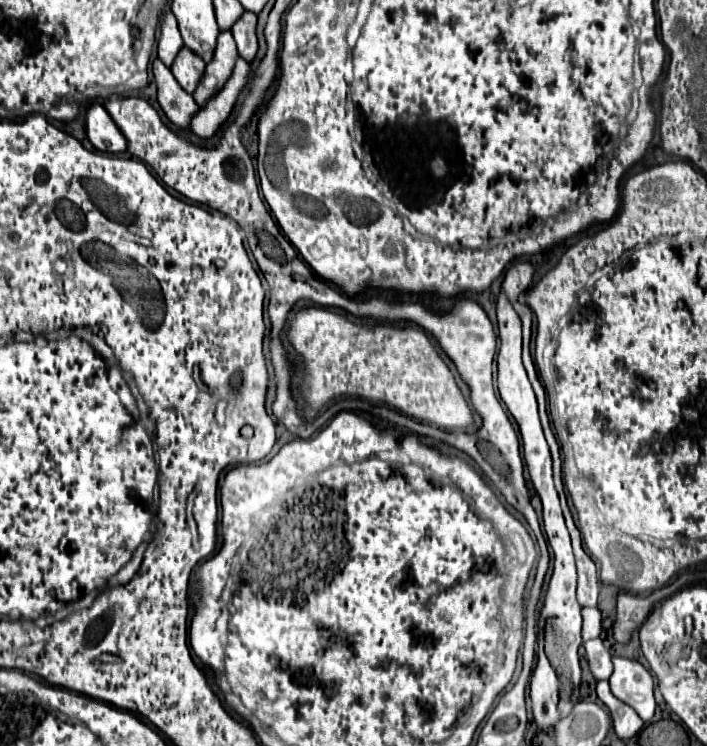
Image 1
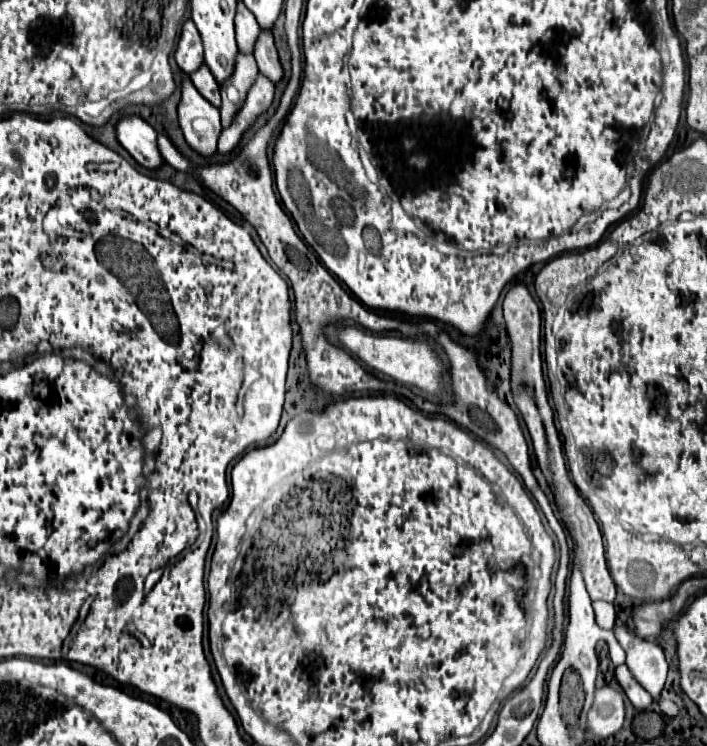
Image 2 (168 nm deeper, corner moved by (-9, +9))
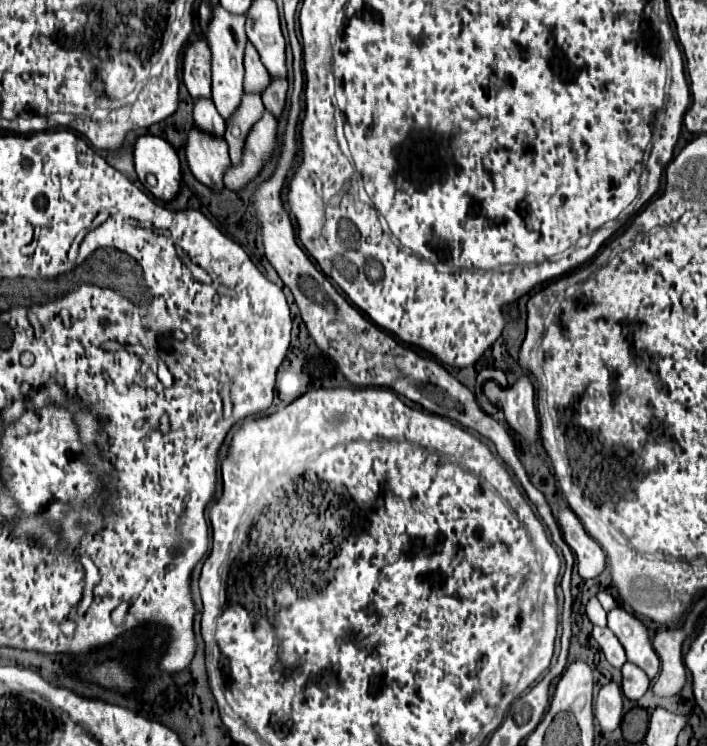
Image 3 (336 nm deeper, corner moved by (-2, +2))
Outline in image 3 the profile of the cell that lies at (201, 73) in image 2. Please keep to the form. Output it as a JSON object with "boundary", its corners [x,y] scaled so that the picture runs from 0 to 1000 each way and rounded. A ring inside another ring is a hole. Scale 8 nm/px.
{"boundary":[[[277,133],[277,138],[274,138],[274,170],[280,176],[303,181],[303,184],[317,184],[317,176],[320,176],[320,165],[297,133]]]}

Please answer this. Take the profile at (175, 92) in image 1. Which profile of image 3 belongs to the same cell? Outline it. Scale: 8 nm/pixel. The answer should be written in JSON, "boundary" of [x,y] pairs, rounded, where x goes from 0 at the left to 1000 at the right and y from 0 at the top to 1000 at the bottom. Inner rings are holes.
{"boundary":[[[272,173],[263,192],[263,213],[274,237],[291,251],[311,259],[317,253],[317,232],[325,227],[322,194],[317,186],[289,184],[283,176]]]}

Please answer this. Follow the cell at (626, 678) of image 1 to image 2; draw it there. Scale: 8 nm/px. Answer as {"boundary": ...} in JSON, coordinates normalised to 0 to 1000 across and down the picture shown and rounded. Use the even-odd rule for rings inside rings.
{"boundary":[[[870,839],[870,853],[887,877],[887,893],[895,909],[924,933],[935,930],[943,909],[943,885],[932,863],[901,855],[884,839]]]}

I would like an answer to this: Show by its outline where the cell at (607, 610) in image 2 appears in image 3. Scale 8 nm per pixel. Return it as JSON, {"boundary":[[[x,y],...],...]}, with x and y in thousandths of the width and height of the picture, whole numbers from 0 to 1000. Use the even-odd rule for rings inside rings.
{"boundary":[[[835,800],[832,811],[829,811],[829,824],[832,830],[840,835],[840,838],[849,838],[849,840],[857,840],[857,819],[851,816],[849,806],[843,800]]]}

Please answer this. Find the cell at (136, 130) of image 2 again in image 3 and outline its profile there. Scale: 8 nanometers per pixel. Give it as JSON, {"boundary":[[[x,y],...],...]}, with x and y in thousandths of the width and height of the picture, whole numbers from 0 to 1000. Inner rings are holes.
{"boundary":[[[201,181],[190,194],[190,218],[198,245],[226,269],[243,269],[257,251],[257,221],[249,200],[229,184]],[[209,235],[221,237],[218,251],[207,245]]]}

